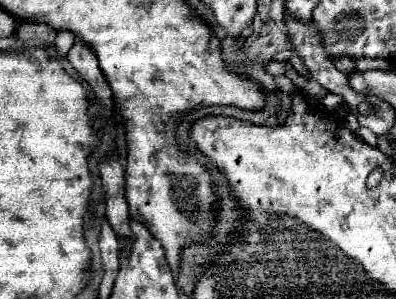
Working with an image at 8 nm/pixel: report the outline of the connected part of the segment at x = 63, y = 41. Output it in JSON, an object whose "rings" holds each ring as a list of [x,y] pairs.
{"rings":[[[68,30],[57,31],[55,46],[61,56],[66,56],[73,46],[75,35]]]}

